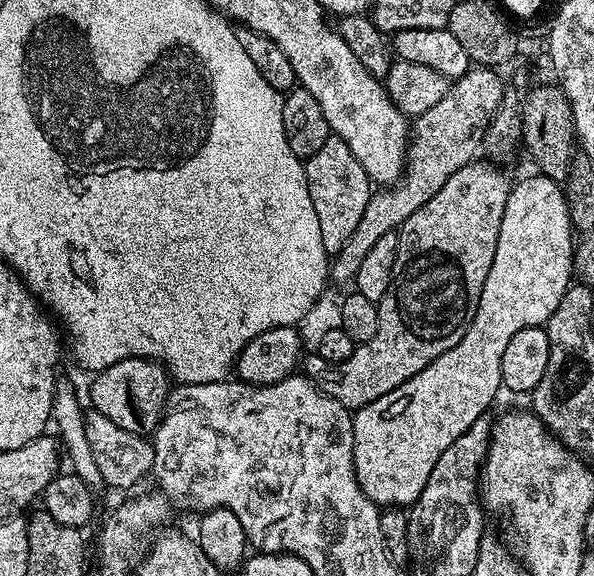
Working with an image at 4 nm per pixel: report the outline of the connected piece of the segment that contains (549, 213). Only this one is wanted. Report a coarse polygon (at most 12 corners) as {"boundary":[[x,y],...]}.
{"boundary":[[510,188],[472,325],[353,412],[356,481],[379,508],[424,493],[491,410],[500,360],[572,285],[566,195]]}

